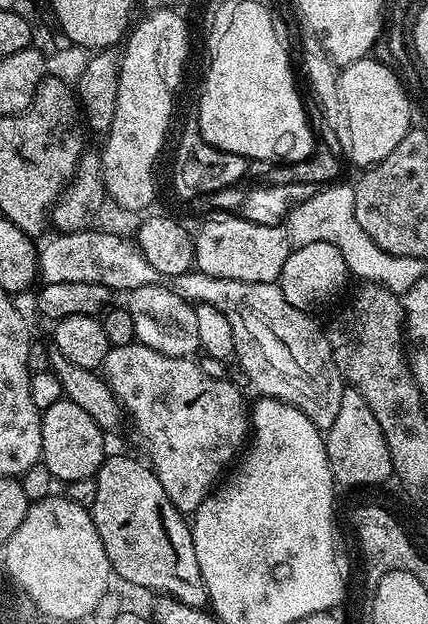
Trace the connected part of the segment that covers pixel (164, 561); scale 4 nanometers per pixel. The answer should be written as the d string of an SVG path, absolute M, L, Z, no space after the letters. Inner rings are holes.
M111 453L102 461L102 466L93 479L94 506L92 513L96 532L106 549L111 571L124 581L130 581L140 588L161 592L189 606L199 608L207 605L204 576L200 576L200 564L196 564L196 548L192 544L191 523L187 515L181 514L168 500L164 484L154 475L145 461L137 462L126 454Z

